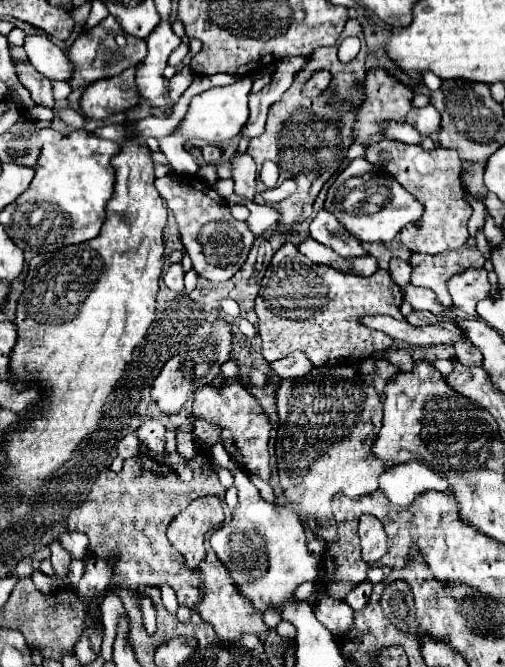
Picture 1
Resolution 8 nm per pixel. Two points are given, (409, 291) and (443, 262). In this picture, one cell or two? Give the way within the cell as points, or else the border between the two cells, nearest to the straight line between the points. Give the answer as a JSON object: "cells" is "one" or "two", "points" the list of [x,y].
{"cells":"two","points":[[410,284],[416,287],[431,289],[436,294],[436,299],[439,300],[439,302],[444,307],[451,307]]}

